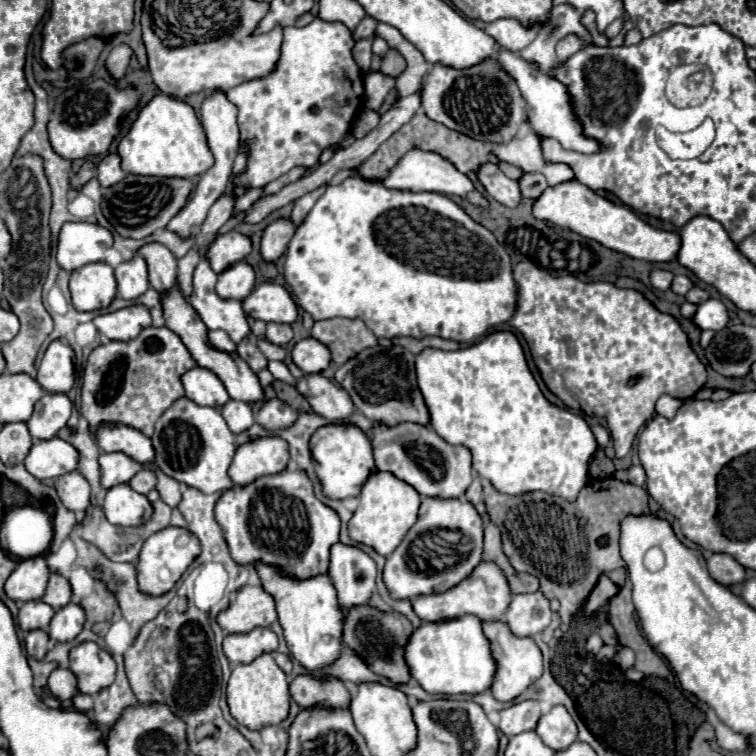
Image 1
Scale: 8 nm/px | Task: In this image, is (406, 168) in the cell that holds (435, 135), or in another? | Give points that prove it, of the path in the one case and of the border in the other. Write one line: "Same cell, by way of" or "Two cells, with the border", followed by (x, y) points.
Two cells, with the border (408, 152), (413, 149), (420, 149), (426, 152), (435, 152), (436, 154), (443, 156), (446, 160), (449, 160), (451, 163), (456, 165)

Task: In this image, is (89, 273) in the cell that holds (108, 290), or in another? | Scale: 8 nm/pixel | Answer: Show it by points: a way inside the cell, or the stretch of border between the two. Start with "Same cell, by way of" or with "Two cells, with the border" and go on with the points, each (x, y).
Same cell, by way of (98, 283)

